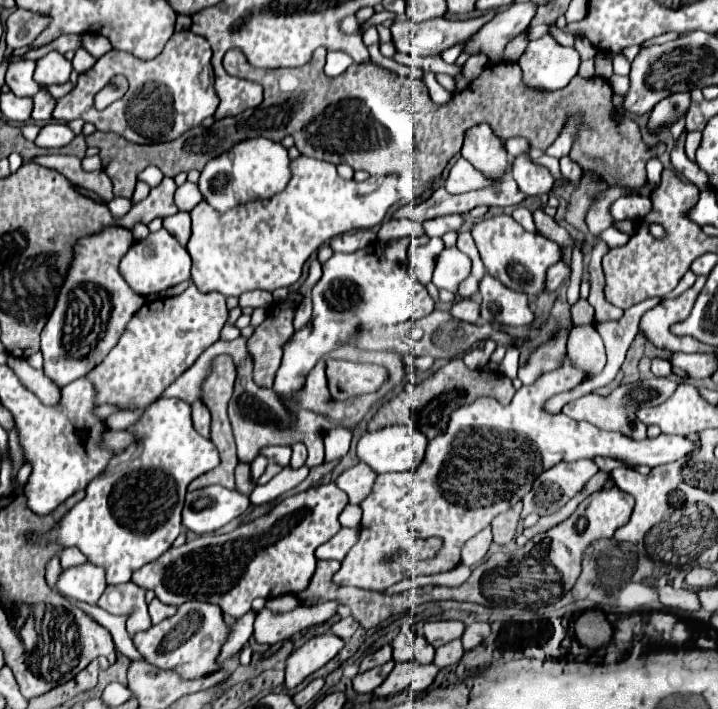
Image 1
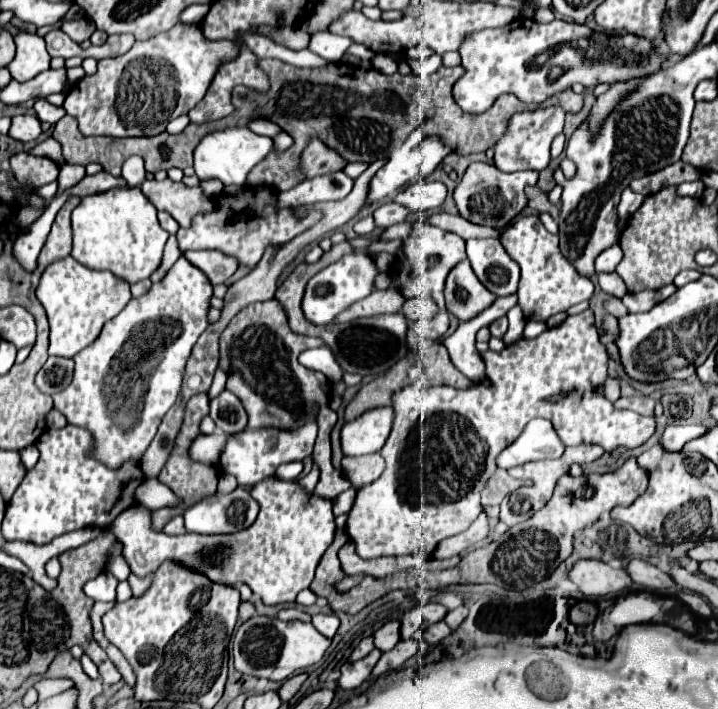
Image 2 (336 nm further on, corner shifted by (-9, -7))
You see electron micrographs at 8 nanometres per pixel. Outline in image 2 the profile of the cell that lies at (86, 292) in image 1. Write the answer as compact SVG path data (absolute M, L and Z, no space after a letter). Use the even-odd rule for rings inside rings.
M67 256L45 268L37 286L37 298L43 304L51 326L49 354L73 358L101 334L101 328L107 320L115 318L127 306L131 292L127 282L115 278L115 274L85 268Z

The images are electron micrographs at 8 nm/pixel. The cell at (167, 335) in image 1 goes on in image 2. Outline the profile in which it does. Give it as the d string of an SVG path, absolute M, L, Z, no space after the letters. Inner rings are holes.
M181 256L165 278L147 290L147 294L133 298L129 306L125 306L113 320L109 320L99 338L75 354L75 376L73 382L59 394L53 394L53 406L67 418L69 424L85 428L93 436L93 448L87 454L95 458L107 468L119 468L131 459L141 459L159 424L163 414L175 404L181 380L183 380L183 366L191 354L193 344L207 328L207 308L209 298L213 296L213 286L209 278L185 256Z

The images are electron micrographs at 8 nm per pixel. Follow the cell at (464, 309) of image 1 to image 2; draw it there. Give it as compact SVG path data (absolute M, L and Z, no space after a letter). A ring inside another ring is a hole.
M409 298L401 306L401 312L409 320L421 320L421 318L429 320L431 316L437 314L437 306L435 306L435 302L431 298Z

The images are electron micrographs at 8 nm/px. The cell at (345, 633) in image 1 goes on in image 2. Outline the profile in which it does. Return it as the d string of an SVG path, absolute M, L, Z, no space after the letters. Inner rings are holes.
M315 614L311 616L311 624L325 636L325 638L333 638L337 628L339 628L339 618L335 614Z

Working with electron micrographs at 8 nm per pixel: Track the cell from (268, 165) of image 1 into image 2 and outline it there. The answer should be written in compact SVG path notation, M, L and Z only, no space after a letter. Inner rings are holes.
M245 126L227 128L227 130L221 130L221 132L211 132L195 148L195 164L193 164L193 168L195 168L195 174L201 180L217 178L225 186L227 184L245 184L247 174L251 172L251 168L255 168L271 152L271 148L273 148L271 138L259 136L259 134L251 132Z

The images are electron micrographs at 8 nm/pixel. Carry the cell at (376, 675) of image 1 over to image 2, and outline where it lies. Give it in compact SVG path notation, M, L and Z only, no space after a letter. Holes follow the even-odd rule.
M375 648L375 652L369 652L369 656L357 660L357 662L345 662L341 666L341 676L339 676L339 686L345 688L345 690L353 690L357 688L363 680L369 678L371 674L371 668L375 666L375 662L379 660L381 656L381 650Z

